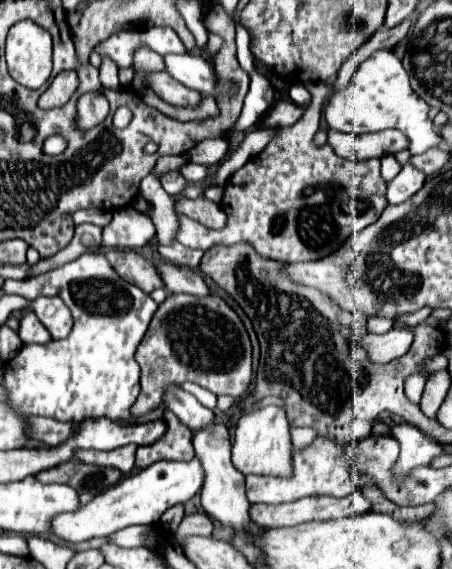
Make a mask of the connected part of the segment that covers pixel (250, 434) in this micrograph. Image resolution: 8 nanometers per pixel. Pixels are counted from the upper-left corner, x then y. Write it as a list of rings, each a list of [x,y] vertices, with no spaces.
[[[264,406],[256,412],[248,412],[240,418],[236,426],[236,440],[232,444],[232,464],[246,474],[262,474],[262,476],[292,476],[292,442],[290,428],[282,408]]]

